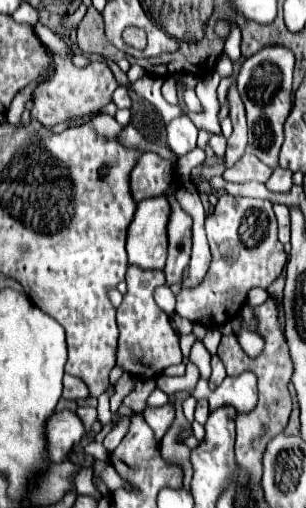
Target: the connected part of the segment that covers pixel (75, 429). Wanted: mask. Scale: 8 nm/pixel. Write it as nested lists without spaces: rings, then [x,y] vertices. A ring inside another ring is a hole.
[[[59,411],[47,421],[47,459],[55,463],[67,461],[71,449],[85,437],[85,425],[75,411]]]

